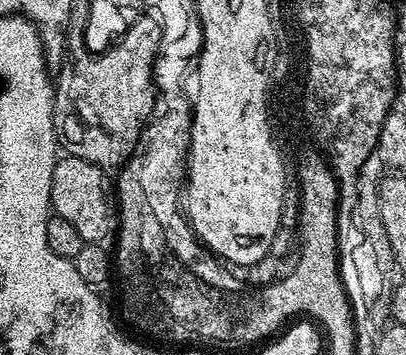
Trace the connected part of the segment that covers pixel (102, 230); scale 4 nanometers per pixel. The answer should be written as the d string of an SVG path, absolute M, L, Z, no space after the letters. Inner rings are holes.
M63 154L55 161L53 170L53 186L51 187L51 210L54 215L65 218L81 234L84 244L102 244L108 243L107 239L114 237L117 232L117 205L116 197L113 195L112 181L107 181L108 173L97 165L82 161L81 158Z

